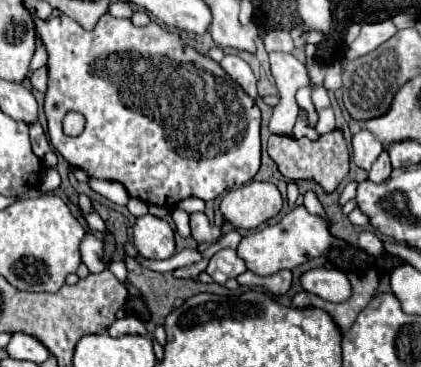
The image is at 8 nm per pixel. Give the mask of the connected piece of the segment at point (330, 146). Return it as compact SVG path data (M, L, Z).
M333 131L329 135L323 135L317 141L309 141L307 137L297 141L297 139L291 139L291 137L271 135L271 139L269 139L269 155L279 165L279 171L285 177L289 177L293 181L311 177L327 193L335 191L337 185L341 183L341 179L349 173L349 151L347 151L347 143L345 143L341 131Z

